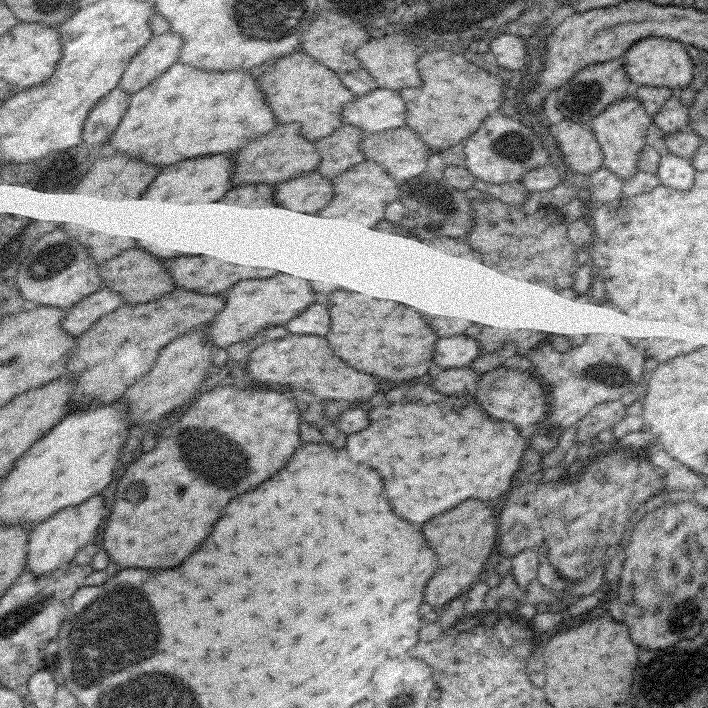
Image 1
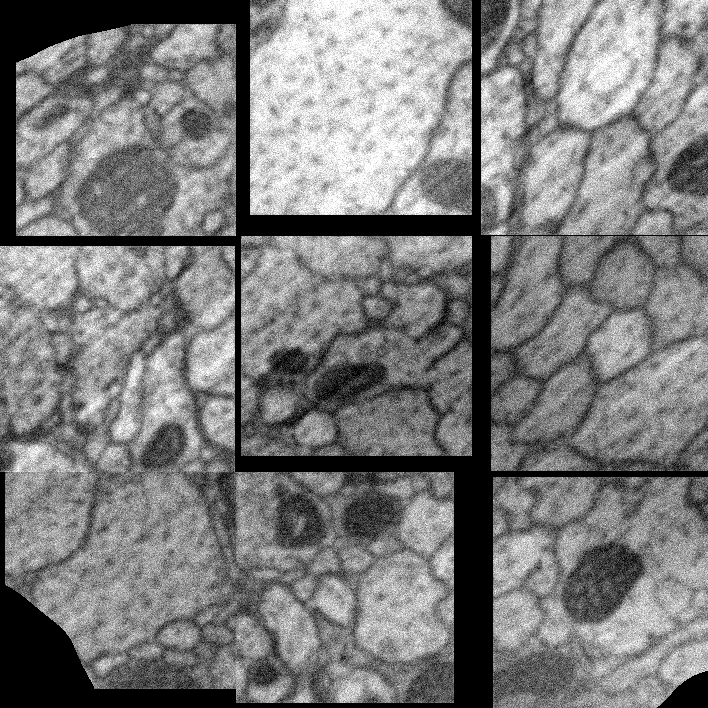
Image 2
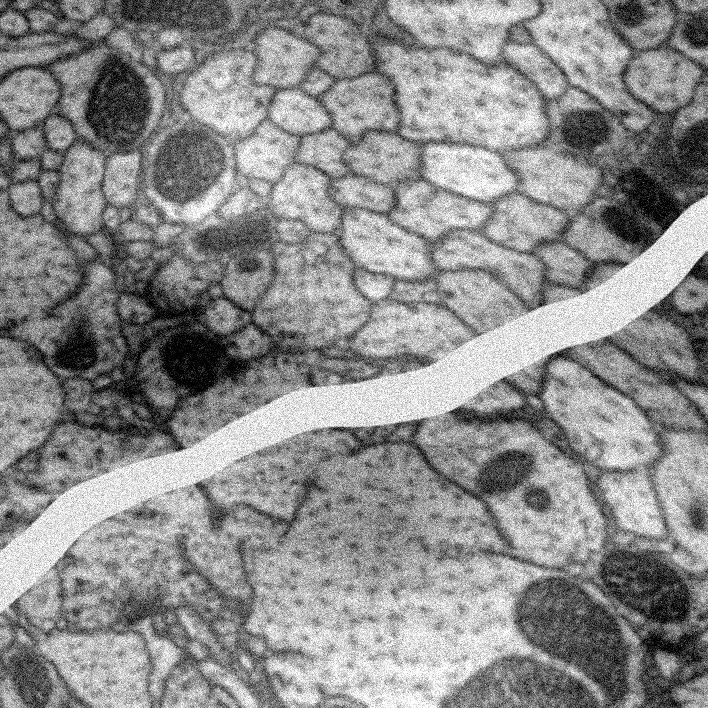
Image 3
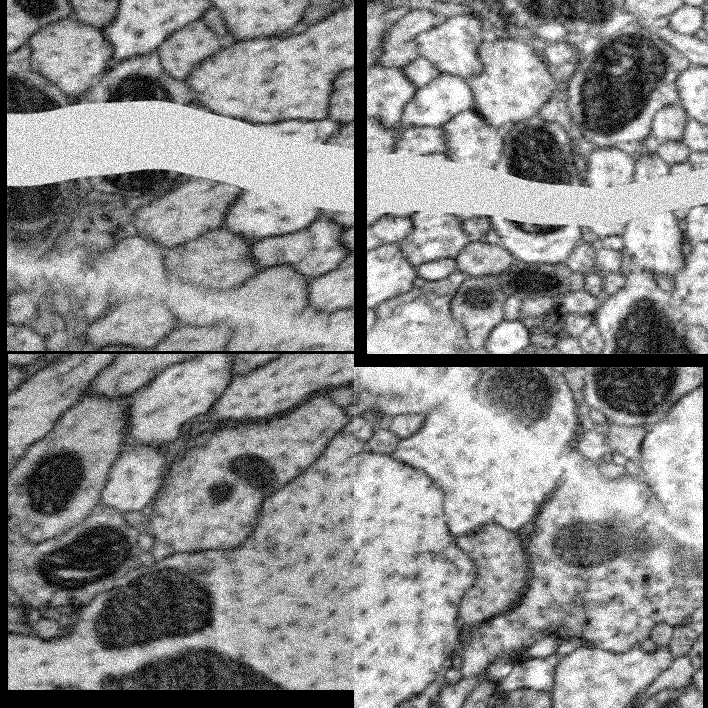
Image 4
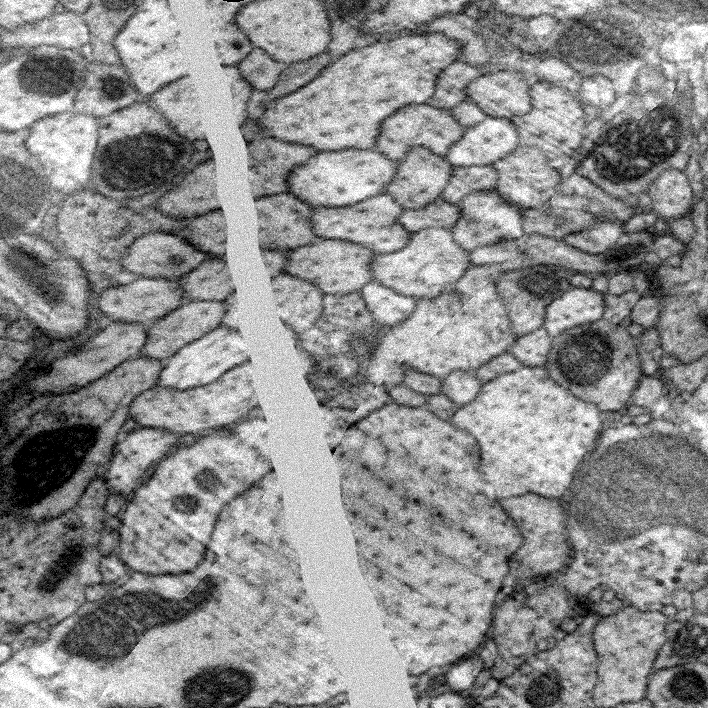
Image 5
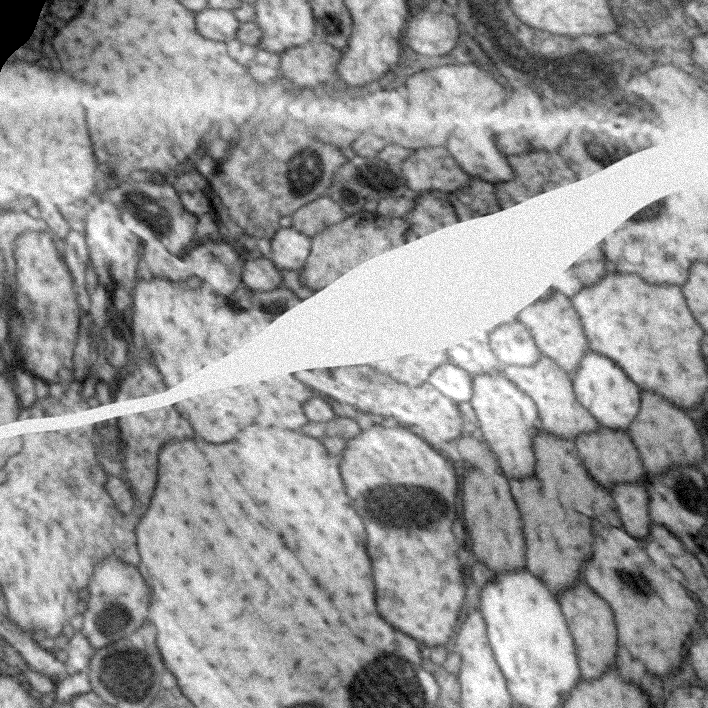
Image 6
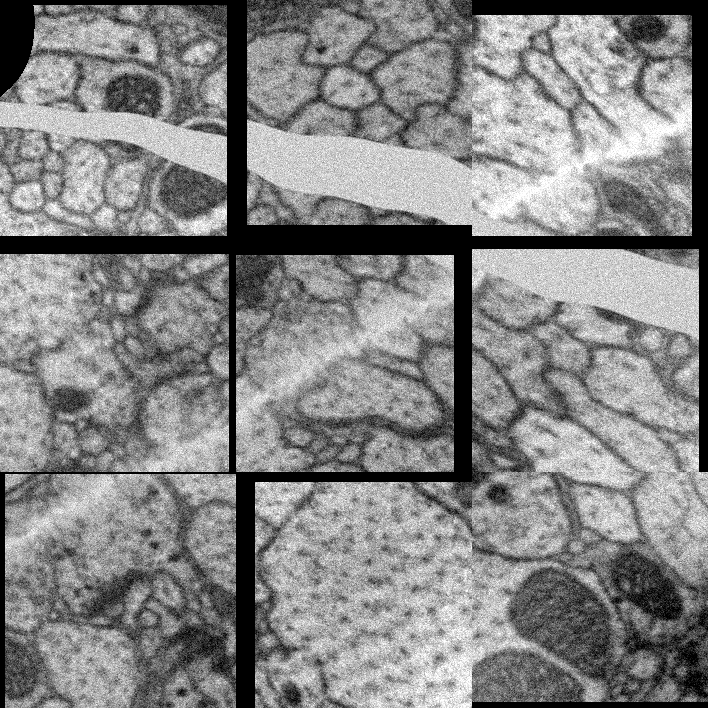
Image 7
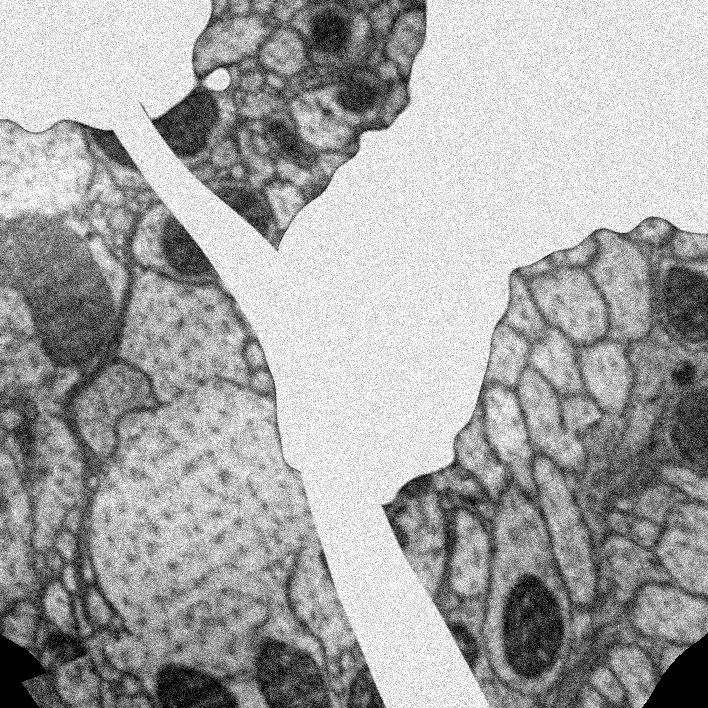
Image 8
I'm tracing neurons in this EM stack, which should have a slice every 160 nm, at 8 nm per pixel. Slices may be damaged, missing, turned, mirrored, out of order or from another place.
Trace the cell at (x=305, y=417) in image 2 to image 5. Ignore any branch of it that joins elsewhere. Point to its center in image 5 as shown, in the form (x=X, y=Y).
(x=576, y=307)

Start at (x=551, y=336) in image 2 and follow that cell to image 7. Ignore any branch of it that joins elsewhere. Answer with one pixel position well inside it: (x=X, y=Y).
(x=426, y=271)

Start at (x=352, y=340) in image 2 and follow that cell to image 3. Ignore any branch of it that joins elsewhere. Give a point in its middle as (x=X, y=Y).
(x=425, y=330)

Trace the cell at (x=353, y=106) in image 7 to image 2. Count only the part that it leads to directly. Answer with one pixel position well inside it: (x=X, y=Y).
(x=504, y=564)

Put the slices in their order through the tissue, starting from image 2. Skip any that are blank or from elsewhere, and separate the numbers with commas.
2, 6, 1, 7, 3, 4, 8, 5

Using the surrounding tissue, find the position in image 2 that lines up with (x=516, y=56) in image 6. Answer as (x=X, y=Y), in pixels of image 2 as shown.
(x=435, y=683)

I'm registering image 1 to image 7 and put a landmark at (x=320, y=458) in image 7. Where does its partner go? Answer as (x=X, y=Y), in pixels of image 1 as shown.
(x=349, y=440)

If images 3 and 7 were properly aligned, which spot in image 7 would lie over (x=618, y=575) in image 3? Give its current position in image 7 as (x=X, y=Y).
(x=605, y=569)

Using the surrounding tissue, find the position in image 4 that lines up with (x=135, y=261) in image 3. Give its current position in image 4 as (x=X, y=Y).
(x=583, y=284)

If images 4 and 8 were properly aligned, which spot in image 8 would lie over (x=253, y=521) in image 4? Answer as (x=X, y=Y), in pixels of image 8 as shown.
(x=299, y=566)

